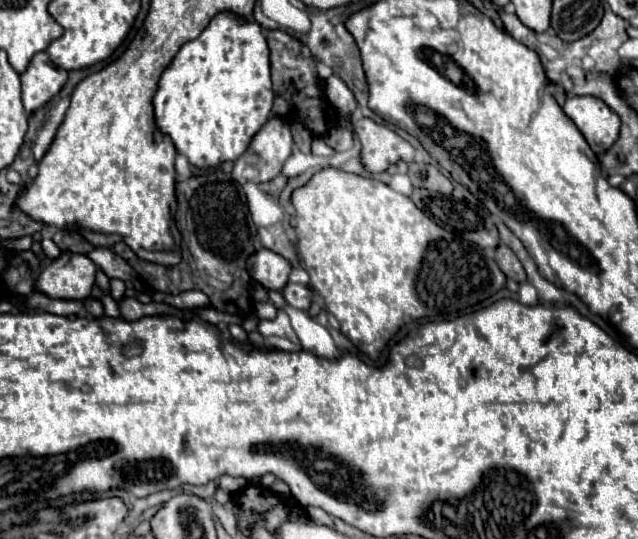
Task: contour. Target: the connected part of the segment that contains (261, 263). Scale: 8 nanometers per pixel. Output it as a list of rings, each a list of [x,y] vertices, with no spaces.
[[[265,247],[257,249],[249,257],[249,275],[265,289],[281,291],[289,279],[289,271],[291,271],[291,265],[281,255]]]

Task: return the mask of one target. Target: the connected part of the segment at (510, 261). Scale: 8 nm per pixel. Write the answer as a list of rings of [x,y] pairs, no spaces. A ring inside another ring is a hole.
[[[503,243],[497,245],[497,249],[495,249],[495,259],[497,259],[497,265],[501,267],[501,271],[503,271],[507,277],[515,279],[517,283],[523,283],[523,281],[527,279],[527,277],[525,277],[525,271],[523,271],[523,265],[519,263],[519,259],[515,257],[515,253],[513,253],[507,245],[503,245]]]

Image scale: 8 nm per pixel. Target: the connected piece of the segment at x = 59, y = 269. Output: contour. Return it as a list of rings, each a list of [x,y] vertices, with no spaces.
[[[63,251],[41,271],[37,289],[53,299],[83,301],[91,293],[95,275],[97,265],[87,255]]]

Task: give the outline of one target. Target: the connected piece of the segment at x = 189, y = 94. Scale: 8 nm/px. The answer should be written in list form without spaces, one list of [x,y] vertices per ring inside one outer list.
[[[221,11],[215,15],[209,21],[207,29],[203,29],[197,39],[187,41],[167,65],[159,79],[153,105],[159,129],[173,139],[175,149],[185,155],[195,167],[207,169],[217,167],[223,161],[235,161],[247,149],[253,135],[267,123],[273,105],[269,45],[261,25],[231,11]]]

